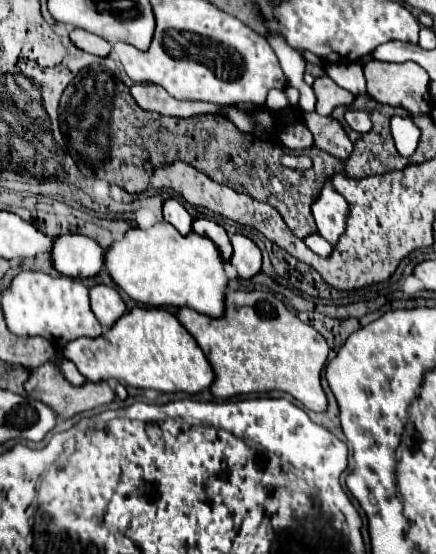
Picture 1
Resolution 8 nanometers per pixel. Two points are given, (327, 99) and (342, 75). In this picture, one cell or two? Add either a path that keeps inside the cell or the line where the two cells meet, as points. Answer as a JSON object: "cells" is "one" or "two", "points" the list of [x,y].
{"cells":"two","points":[[326,75],[334,80],[338,86],[354,94],[357,99]]}

